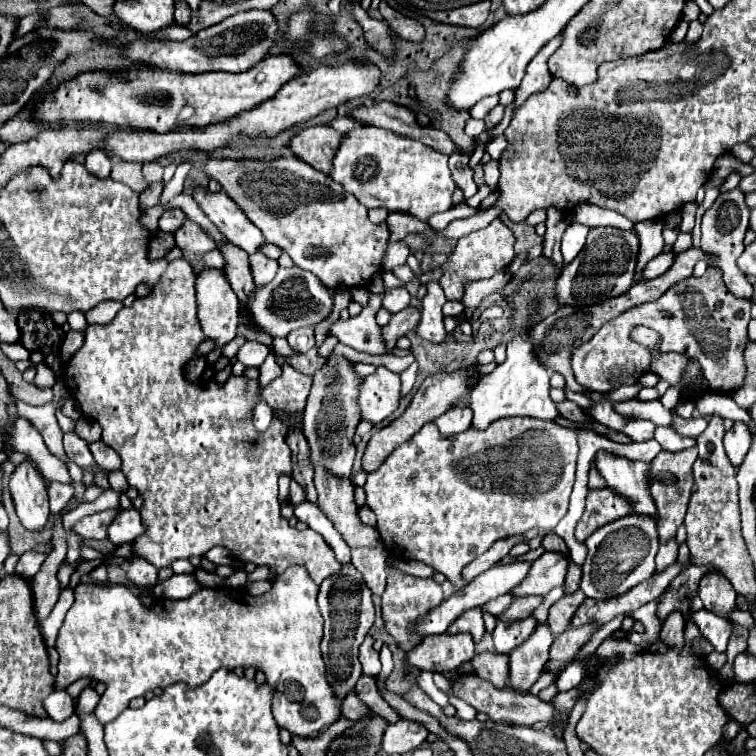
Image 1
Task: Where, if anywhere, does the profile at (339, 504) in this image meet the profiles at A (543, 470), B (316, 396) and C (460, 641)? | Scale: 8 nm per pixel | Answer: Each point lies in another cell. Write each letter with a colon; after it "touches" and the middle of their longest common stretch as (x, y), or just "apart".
A: touches (378, 534)
B: touches (331, 472)
C: apart

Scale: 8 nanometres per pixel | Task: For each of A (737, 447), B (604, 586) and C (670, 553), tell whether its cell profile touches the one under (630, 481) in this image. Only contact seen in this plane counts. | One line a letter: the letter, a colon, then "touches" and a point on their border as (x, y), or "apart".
A: apart
B: touches (644, 513)
C: apart

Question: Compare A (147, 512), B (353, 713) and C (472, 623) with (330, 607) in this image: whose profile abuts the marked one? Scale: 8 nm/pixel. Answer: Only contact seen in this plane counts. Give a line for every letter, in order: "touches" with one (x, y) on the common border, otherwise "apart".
A: touches (331, 575)
B: touches (347, 696)
C: apart

